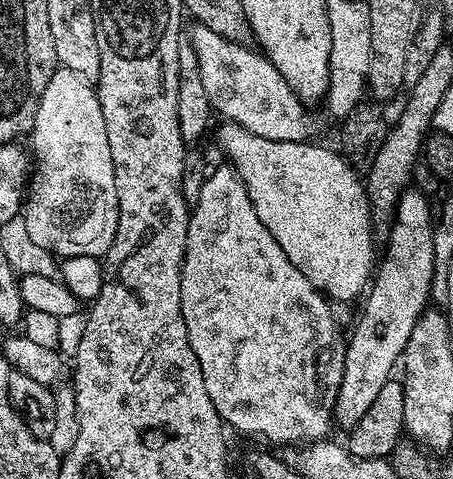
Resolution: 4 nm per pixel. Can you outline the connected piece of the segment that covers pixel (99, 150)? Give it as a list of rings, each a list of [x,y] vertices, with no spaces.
[[[55,69],[48,88],[34,117],[34,150],[32,146],[32,177],[28,182],[28,197],[24,202],[28,236],[48,253],[65,259],[88,256],[101,259],[108,252],[118,227],[118,197],[116,176],[112,164],[112,148],[108,148],[108,132],[104,132],[104,112],[100,108],[95,87],[76,72]]]

